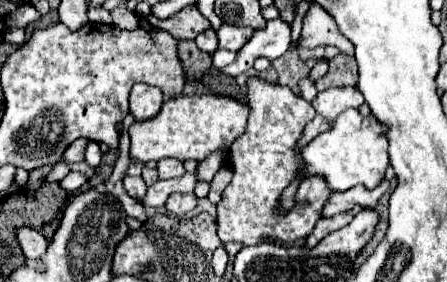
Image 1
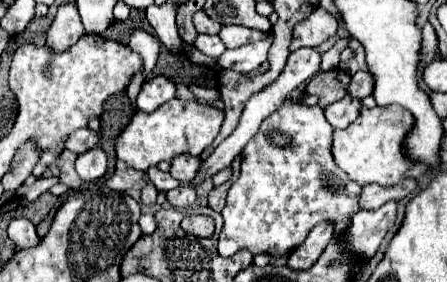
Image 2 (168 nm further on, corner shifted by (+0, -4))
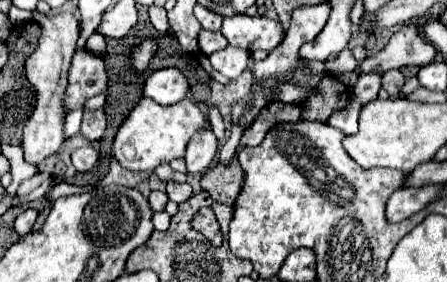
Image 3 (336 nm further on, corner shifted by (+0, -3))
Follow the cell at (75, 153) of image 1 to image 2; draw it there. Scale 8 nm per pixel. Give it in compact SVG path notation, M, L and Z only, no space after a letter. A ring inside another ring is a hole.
M86 126L86 128L74 130L74 132L68 136L66 148L72 150L74 154L84 154L86 150L98 146L98 142L100 142L100 134L94 132L94 130L90 130L90 128Z

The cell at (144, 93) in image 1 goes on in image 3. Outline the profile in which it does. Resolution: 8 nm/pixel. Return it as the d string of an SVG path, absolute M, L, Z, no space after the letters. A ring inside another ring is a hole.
M178 69L154 71L144 83L144 97L154 99L160 105L172 105L186 97L188 81Z

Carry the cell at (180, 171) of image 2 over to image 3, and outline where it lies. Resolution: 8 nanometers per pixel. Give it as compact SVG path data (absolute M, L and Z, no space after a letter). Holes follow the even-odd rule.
M212 131L196 133L186 149L186 173L204 173L212 159L216 157L216 137Z

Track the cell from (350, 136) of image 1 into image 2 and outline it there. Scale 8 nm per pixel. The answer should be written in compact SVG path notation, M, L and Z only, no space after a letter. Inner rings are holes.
M390 104L386 108L362 108L360 116L346 130L334 130L334 158L338 160L338 166L362 186L372 182L382 186L394 186L402 182L406 170L414 166L414 162L404 154L402 148L412 126L414 116L402 106Z

